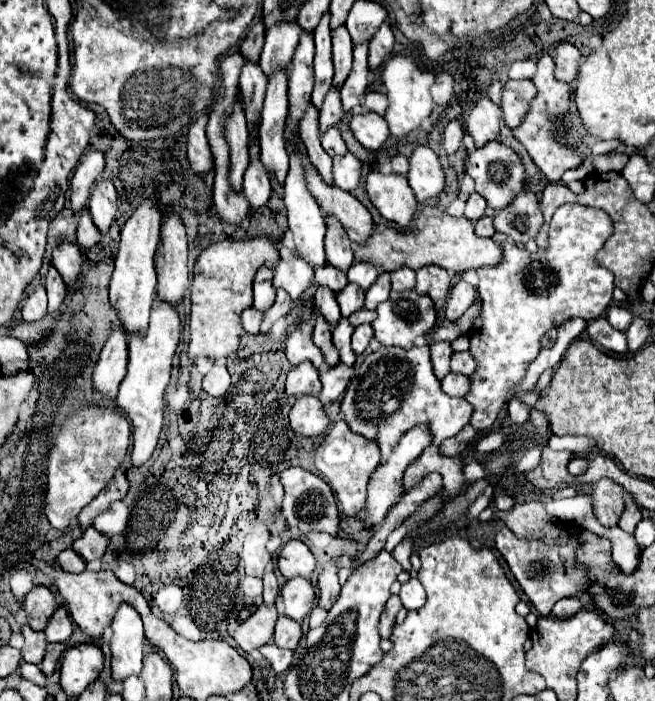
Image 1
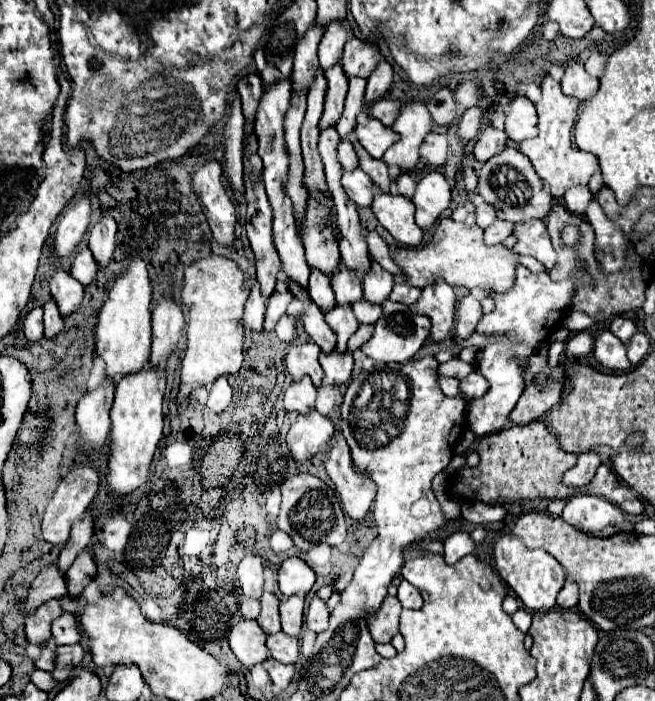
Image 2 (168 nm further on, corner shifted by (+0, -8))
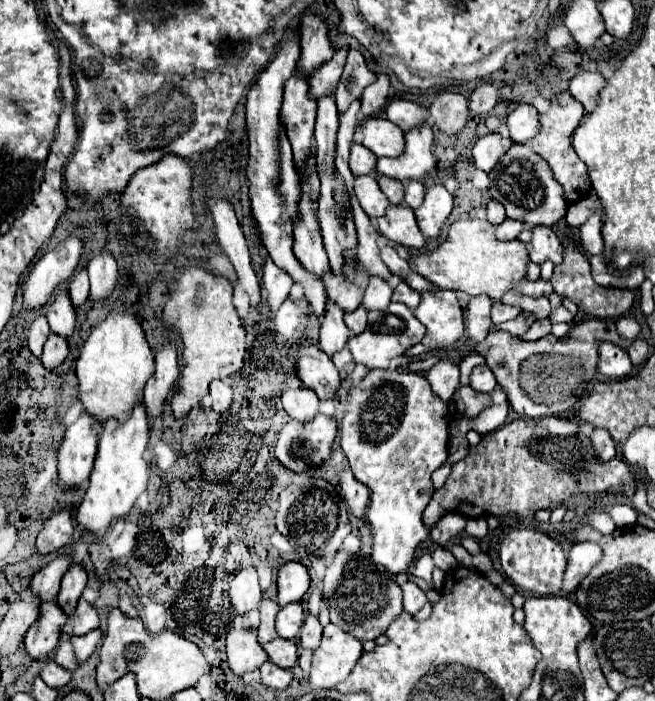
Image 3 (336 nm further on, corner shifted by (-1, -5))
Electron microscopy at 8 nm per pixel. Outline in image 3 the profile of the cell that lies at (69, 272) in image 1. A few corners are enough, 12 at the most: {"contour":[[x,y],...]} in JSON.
{"contour":[[57,292],[45,318],[57,336],[75,330],[75,308],[67,292]]}

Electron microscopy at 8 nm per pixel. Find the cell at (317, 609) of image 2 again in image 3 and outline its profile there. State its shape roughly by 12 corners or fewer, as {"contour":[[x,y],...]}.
{"contour":[[309,614],[301,634],[301,646],[317,650],[321,642],[319,620]]}

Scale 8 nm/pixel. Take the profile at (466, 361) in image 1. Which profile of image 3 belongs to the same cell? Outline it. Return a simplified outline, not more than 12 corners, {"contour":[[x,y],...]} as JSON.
{"contour":[[439,360],[429,372],[431,390],[449,402],[459,386],[459,366]]}

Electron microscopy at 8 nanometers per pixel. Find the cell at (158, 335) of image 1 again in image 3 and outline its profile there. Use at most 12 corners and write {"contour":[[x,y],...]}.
{"contour":[[105,422],[75,514],[101,538],[145,492],[149,422]]}

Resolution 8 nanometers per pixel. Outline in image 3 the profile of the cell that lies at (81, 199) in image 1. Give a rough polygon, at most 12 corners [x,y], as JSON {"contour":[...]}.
{"contour":[[69,236],[49,250],[23,284],[23,310],[53,300],[73,276],[81,238]]}

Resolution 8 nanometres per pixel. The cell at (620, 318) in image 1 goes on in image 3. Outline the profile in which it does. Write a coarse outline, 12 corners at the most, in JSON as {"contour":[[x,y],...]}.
{"contour":[[619,318],[617,332],[625,340],[639,336],[635,318]]}

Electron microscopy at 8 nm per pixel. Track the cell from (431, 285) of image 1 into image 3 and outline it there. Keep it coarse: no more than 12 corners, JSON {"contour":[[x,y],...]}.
{"contour":[[453,290],[423,292],[415,310],[427,328],[405,356],[453,346],[465,332]]}

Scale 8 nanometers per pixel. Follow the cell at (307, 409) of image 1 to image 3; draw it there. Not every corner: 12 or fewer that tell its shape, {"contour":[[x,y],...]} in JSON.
{"contour":[[317,414],[291,420],[275,458],[293,472],[329,458],[337,422]]}

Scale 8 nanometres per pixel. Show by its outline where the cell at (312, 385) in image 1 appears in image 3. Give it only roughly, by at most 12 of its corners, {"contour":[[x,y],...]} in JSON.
{"contour":[[309,388],[285,390],[285,412],[311,422],[319,412],[319,398]]}

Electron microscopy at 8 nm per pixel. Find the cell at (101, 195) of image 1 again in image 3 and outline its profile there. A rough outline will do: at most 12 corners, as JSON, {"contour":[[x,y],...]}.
{"contour":[[107,252],[89,260],[89,298],[109,298],[119,278]]}

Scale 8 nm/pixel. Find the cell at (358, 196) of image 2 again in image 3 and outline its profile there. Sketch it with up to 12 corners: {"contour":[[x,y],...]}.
{"contour":[[355,178],[355,196],[369,218],[385,214],[389,200],[377,180]]}

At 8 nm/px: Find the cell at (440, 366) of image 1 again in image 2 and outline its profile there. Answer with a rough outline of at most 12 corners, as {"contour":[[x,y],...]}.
{"contour":[[438,377],[444,395],[462,395],[458,381],[450,377]]}

